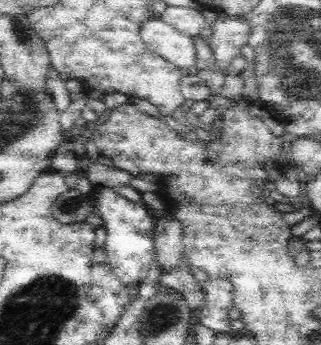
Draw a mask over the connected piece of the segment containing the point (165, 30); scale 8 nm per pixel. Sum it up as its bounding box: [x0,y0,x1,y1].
[140,19,197,72]

